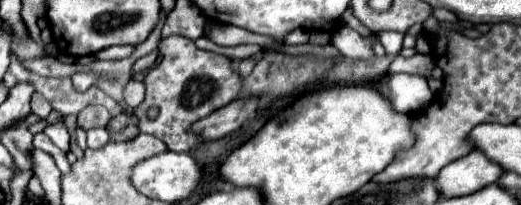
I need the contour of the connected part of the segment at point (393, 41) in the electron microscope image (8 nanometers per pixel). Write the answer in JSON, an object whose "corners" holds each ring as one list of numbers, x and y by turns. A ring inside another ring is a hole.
{"corners":[[378,31,378,33,374,33,374,35,376,35,376,37,378,37,378,41,384,45,386,53,392,53,392,55,400,53,400,49,402,49,402,39,404,39,404,35,402,35,402,33]]}

